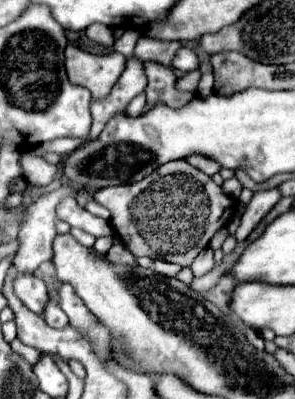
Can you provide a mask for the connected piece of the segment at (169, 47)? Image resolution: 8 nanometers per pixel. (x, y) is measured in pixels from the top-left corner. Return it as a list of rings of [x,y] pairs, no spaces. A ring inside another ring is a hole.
[[[140,36],[134,56],[140,62],[160,62],[160,64],[170,66],[174,52],[178,48],[180,48],[180,42],[168,42],[168,40],[158,40],[158,38],[150,38],[150,36]]]

